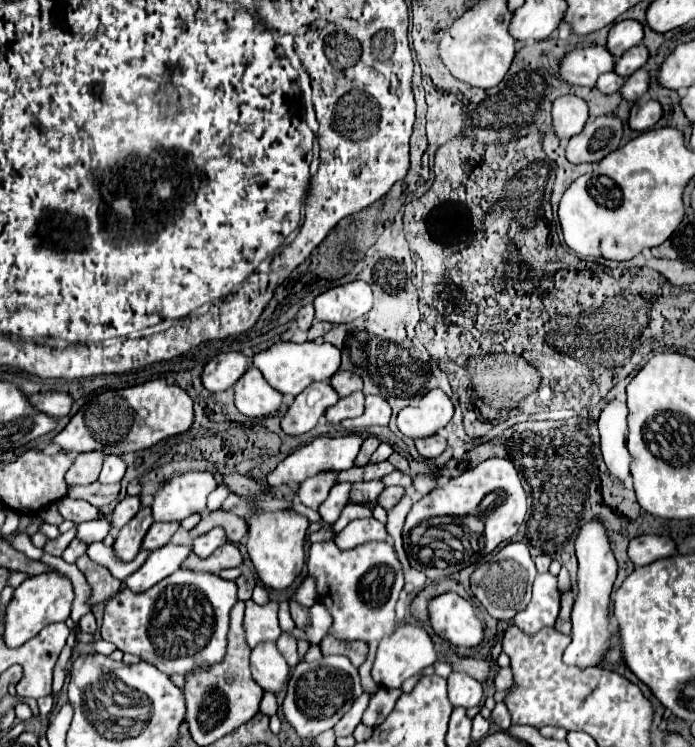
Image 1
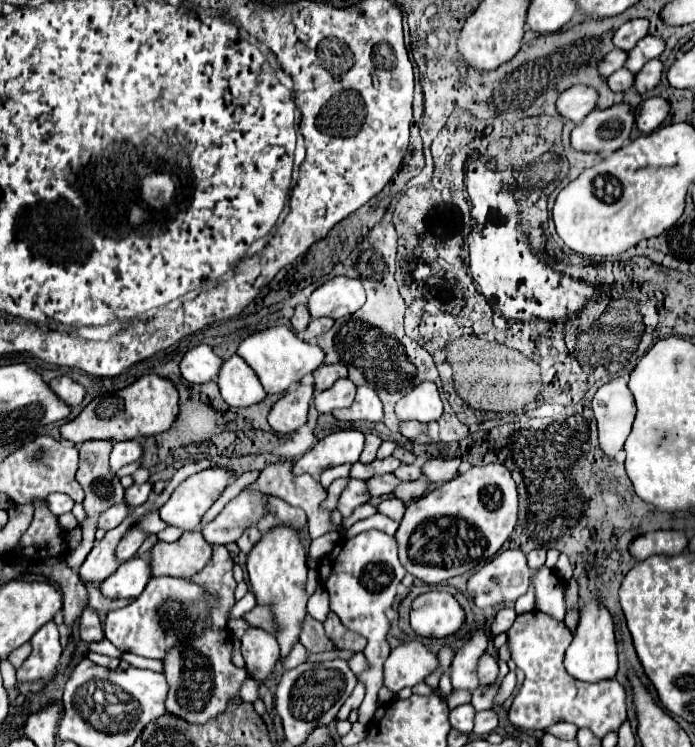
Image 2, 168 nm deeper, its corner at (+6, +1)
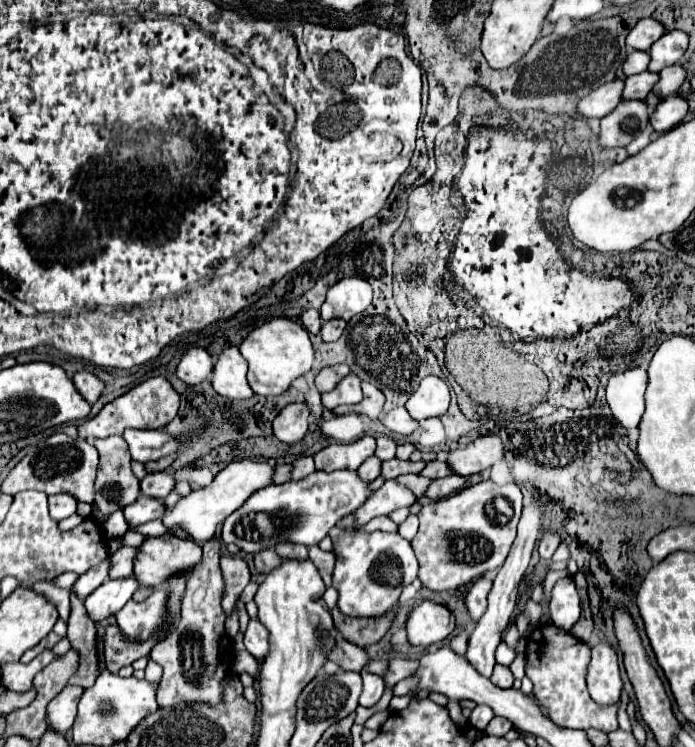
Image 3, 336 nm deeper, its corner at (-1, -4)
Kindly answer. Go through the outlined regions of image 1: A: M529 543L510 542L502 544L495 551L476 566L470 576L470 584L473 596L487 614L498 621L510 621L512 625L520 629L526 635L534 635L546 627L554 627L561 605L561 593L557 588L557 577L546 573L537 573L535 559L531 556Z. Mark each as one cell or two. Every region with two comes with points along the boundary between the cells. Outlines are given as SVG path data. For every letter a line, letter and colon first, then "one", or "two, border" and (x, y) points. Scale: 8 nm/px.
A: two, border (537, 573), (532, 582), (528, 603), (512, 618), (511, 622)

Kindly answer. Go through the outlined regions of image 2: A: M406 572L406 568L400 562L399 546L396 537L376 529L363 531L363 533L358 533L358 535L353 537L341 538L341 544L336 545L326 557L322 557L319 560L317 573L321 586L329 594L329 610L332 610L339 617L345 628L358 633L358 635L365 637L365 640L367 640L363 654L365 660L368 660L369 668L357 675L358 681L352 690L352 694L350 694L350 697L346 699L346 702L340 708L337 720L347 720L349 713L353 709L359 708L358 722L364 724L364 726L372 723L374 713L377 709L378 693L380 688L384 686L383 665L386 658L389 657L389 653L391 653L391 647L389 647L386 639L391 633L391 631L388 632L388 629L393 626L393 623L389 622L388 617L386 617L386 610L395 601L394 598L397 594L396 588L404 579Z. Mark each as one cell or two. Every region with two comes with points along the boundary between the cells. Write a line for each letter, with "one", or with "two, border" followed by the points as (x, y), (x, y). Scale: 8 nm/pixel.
A: two, border (358, 681), (364, 686), (364, 695), (359, 707)

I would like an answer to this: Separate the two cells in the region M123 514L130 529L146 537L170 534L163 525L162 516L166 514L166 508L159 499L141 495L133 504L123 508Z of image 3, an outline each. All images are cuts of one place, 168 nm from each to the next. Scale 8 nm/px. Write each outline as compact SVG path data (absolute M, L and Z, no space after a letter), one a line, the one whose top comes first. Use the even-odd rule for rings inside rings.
M141 495L133 504L123 508L123 514L128 526L136 528L149 521L162 519L162 516L166 514L166 508L159 499Z
M162 519L149 521L143 525L136 526L136 528L130 527L130 529L143 534L146 537L159 537L165 536L165 534L170 534L168 528L163 525Z

